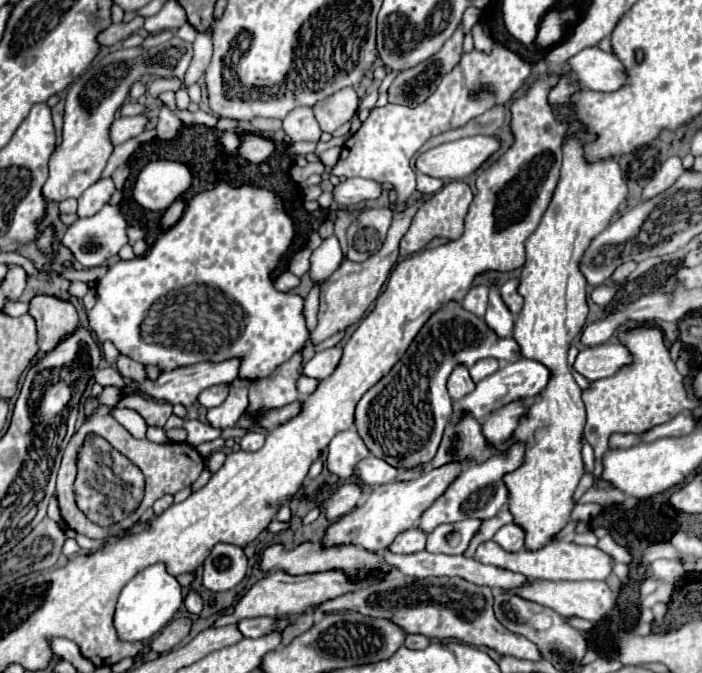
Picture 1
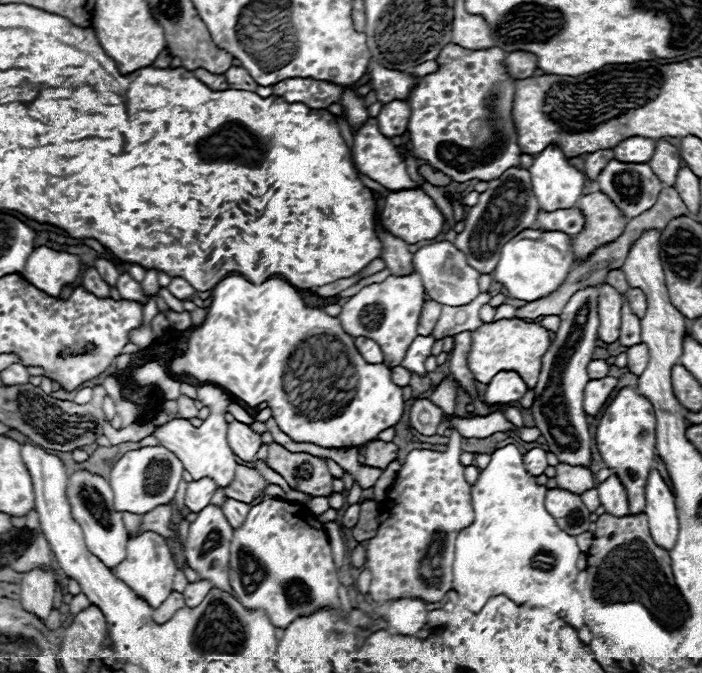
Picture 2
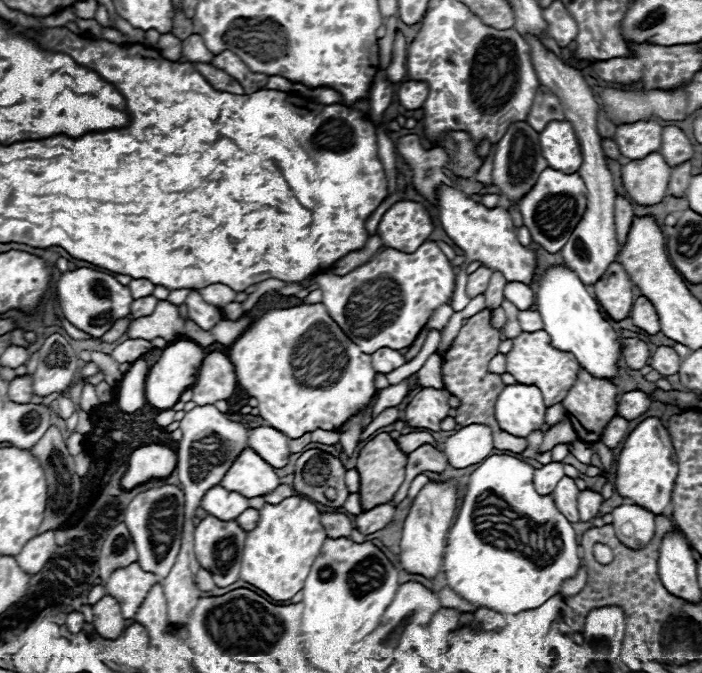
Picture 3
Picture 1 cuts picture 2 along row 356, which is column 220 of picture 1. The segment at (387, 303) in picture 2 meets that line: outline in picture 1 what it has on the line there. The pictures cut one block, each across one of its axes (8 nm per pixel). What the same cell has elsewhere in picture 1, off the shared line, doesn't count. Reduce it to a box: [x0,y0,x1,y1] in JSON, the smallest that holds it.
[198,384,228,408]

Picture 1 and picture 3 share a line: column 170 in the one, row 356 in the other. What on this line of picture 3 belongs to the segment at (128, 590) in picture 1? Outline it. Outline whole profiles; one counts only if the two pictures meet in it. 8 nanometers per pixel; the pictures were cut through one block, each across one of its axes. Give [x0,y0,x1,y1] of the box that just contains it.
[536,266,620,378]

